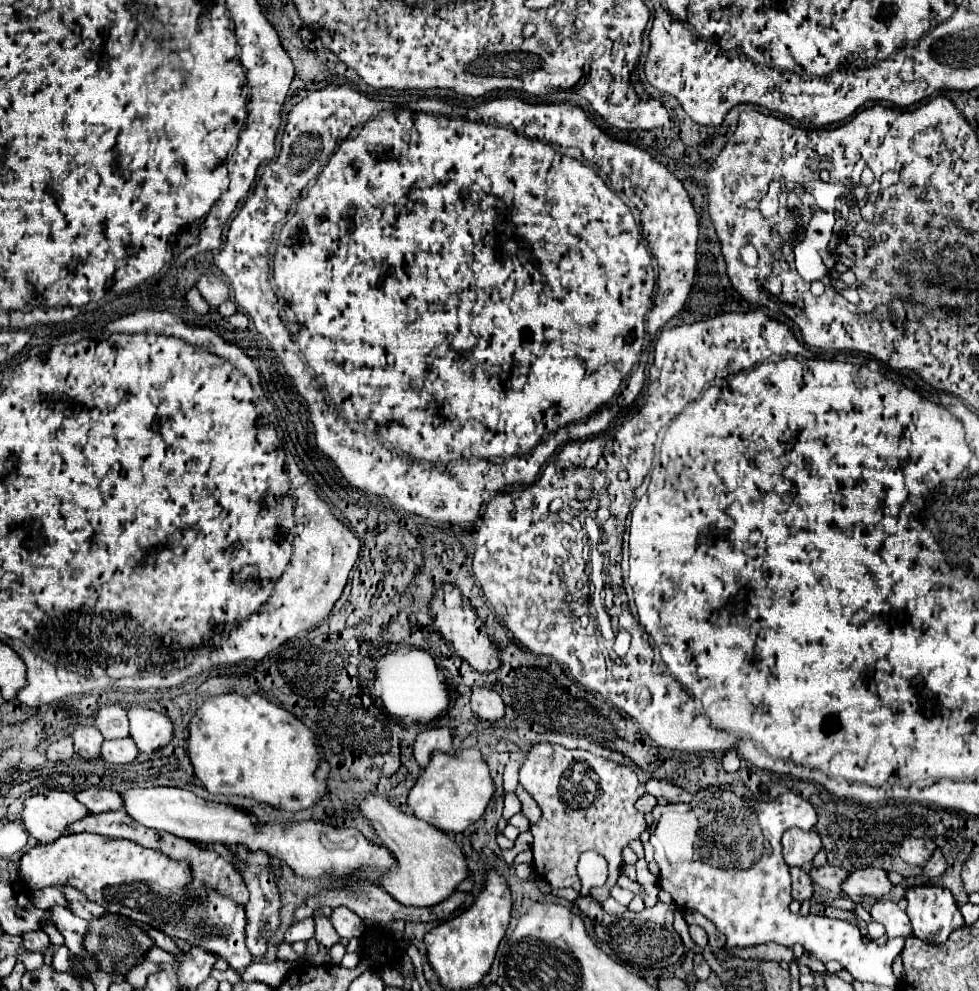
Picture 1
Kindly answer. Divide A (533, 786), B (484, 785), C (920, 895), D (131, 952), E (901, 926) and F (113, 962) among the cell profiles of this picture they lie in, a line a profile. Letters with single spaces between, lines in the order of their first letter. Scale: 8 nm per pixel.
A
B
C
D F
E

